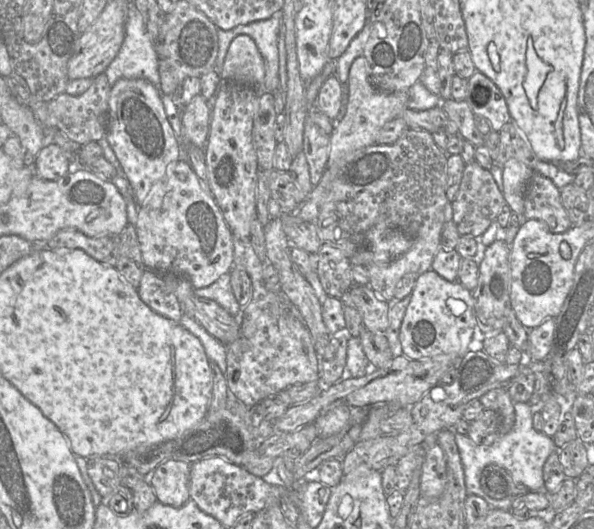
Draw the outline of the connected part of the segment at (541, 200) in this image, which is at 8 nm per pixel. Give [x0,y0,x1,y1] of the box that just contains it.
[524,172,573,233]

